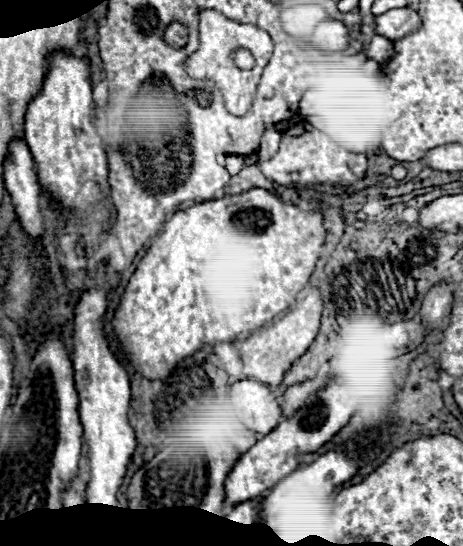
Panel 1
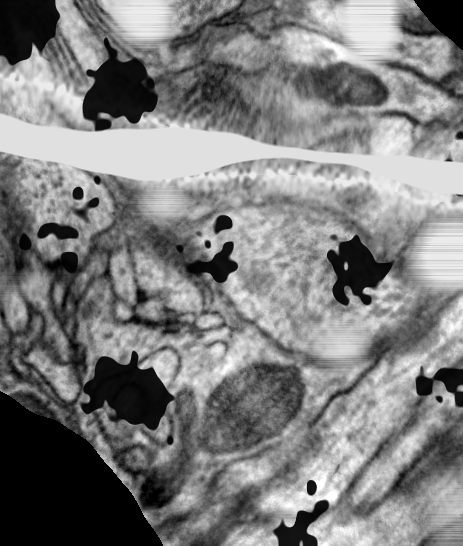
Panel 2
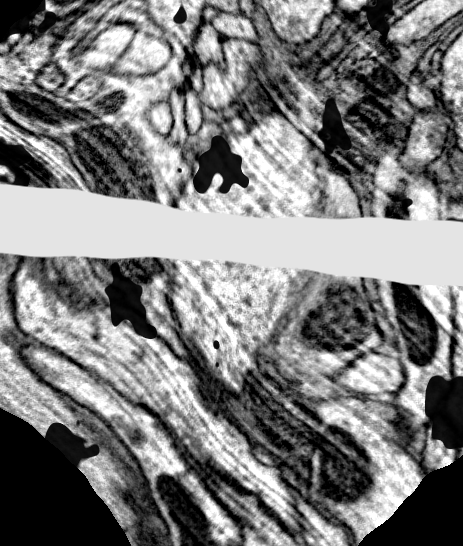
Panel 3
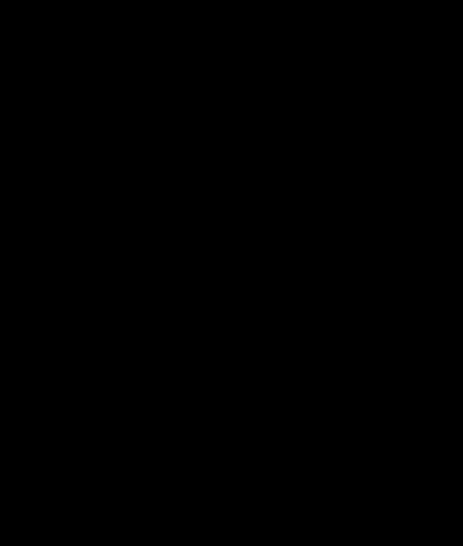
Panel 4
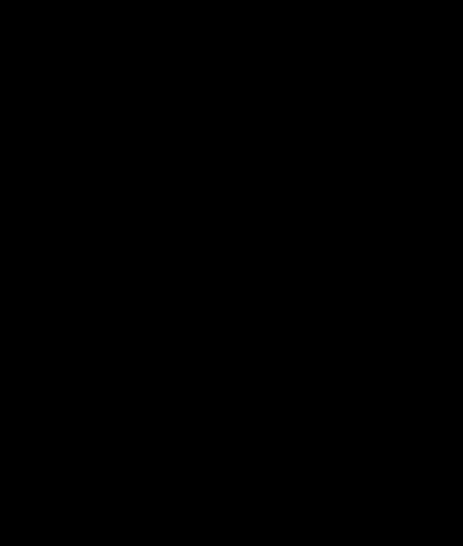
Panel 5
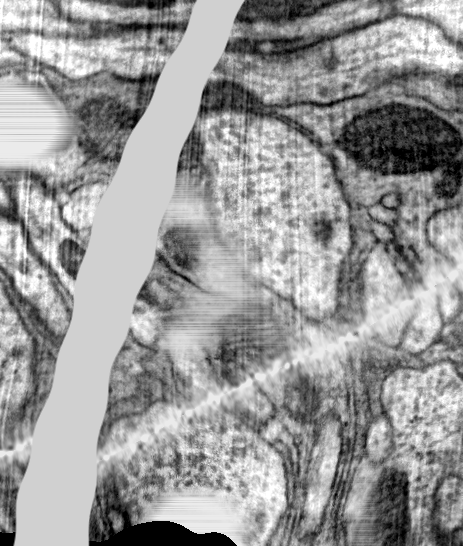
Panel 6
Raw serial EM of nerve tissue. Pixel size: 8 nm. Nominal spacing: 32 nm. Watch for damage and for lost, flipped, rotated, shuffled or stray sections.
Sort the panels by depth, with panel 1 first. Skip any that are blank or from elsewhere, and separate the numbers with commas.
1, 6, 2, 3

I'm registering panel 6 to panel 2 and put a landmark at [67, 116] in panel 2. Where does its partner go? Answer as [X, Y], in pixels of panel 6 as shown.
[390, 438]

